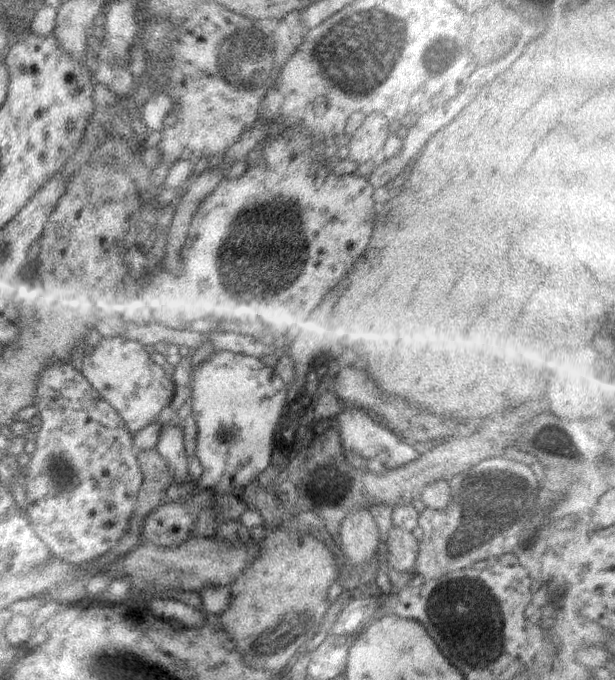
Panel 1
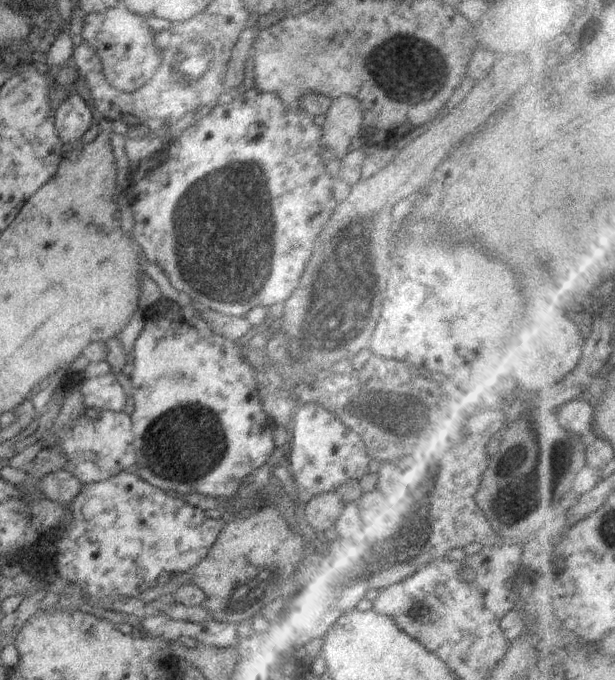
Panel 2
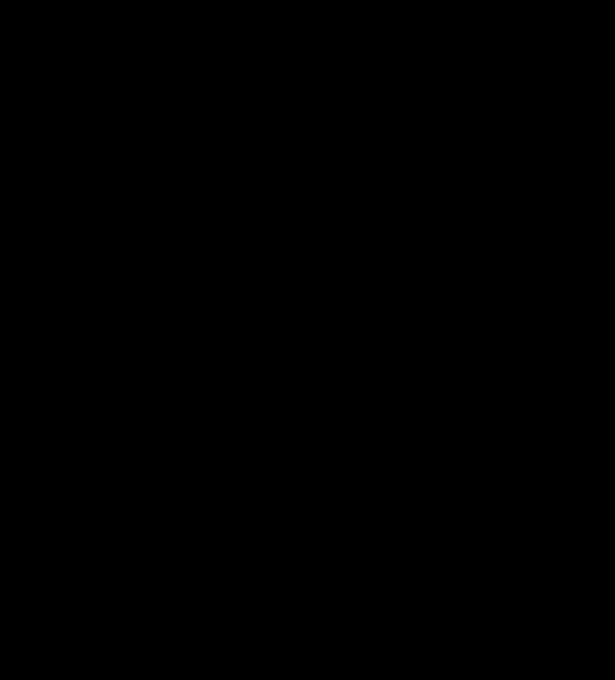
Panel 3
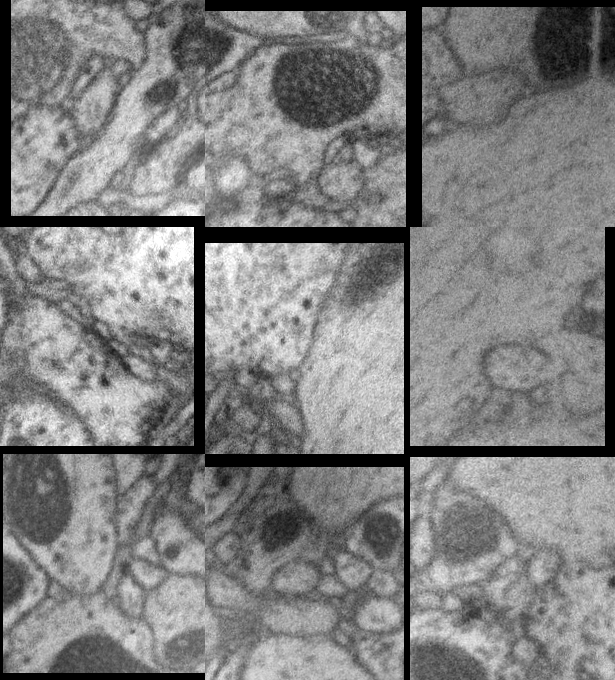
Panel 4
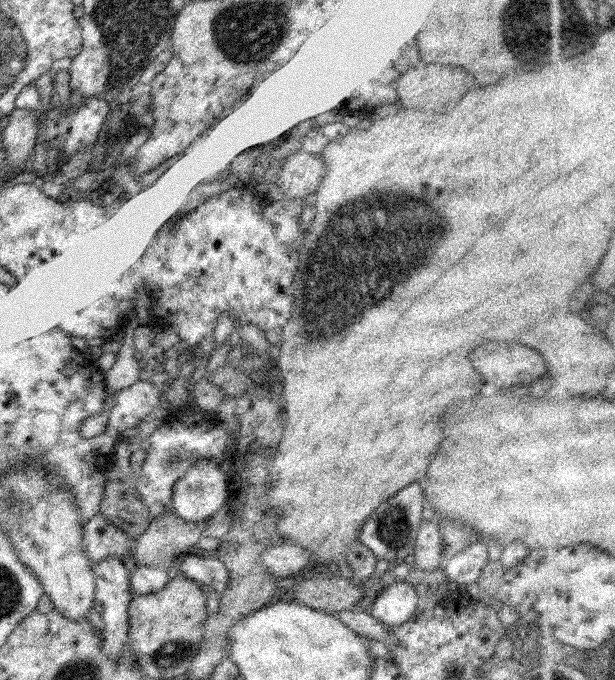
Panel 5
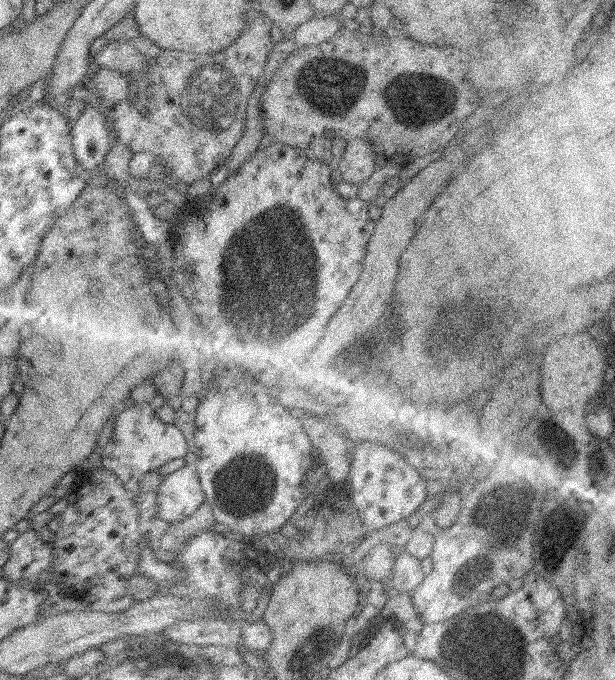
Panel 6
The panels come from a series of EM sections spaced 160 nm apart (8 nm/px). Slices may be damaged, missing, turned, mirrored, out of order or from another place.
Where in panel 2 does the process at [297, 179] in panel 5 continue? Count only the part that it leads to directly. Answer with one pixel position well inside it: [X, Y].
[345, 119]

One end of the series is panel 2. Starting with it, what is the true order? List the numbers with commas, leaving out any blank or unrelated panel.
2, 6, 1, 4, 5

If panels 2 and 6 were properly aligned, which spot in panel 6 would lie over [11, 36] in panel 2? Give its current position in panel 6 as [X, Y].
[26, 76]

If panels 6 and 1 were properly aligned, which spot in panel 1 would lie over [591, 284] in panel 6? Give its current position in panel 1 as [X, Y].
[606, 299]

